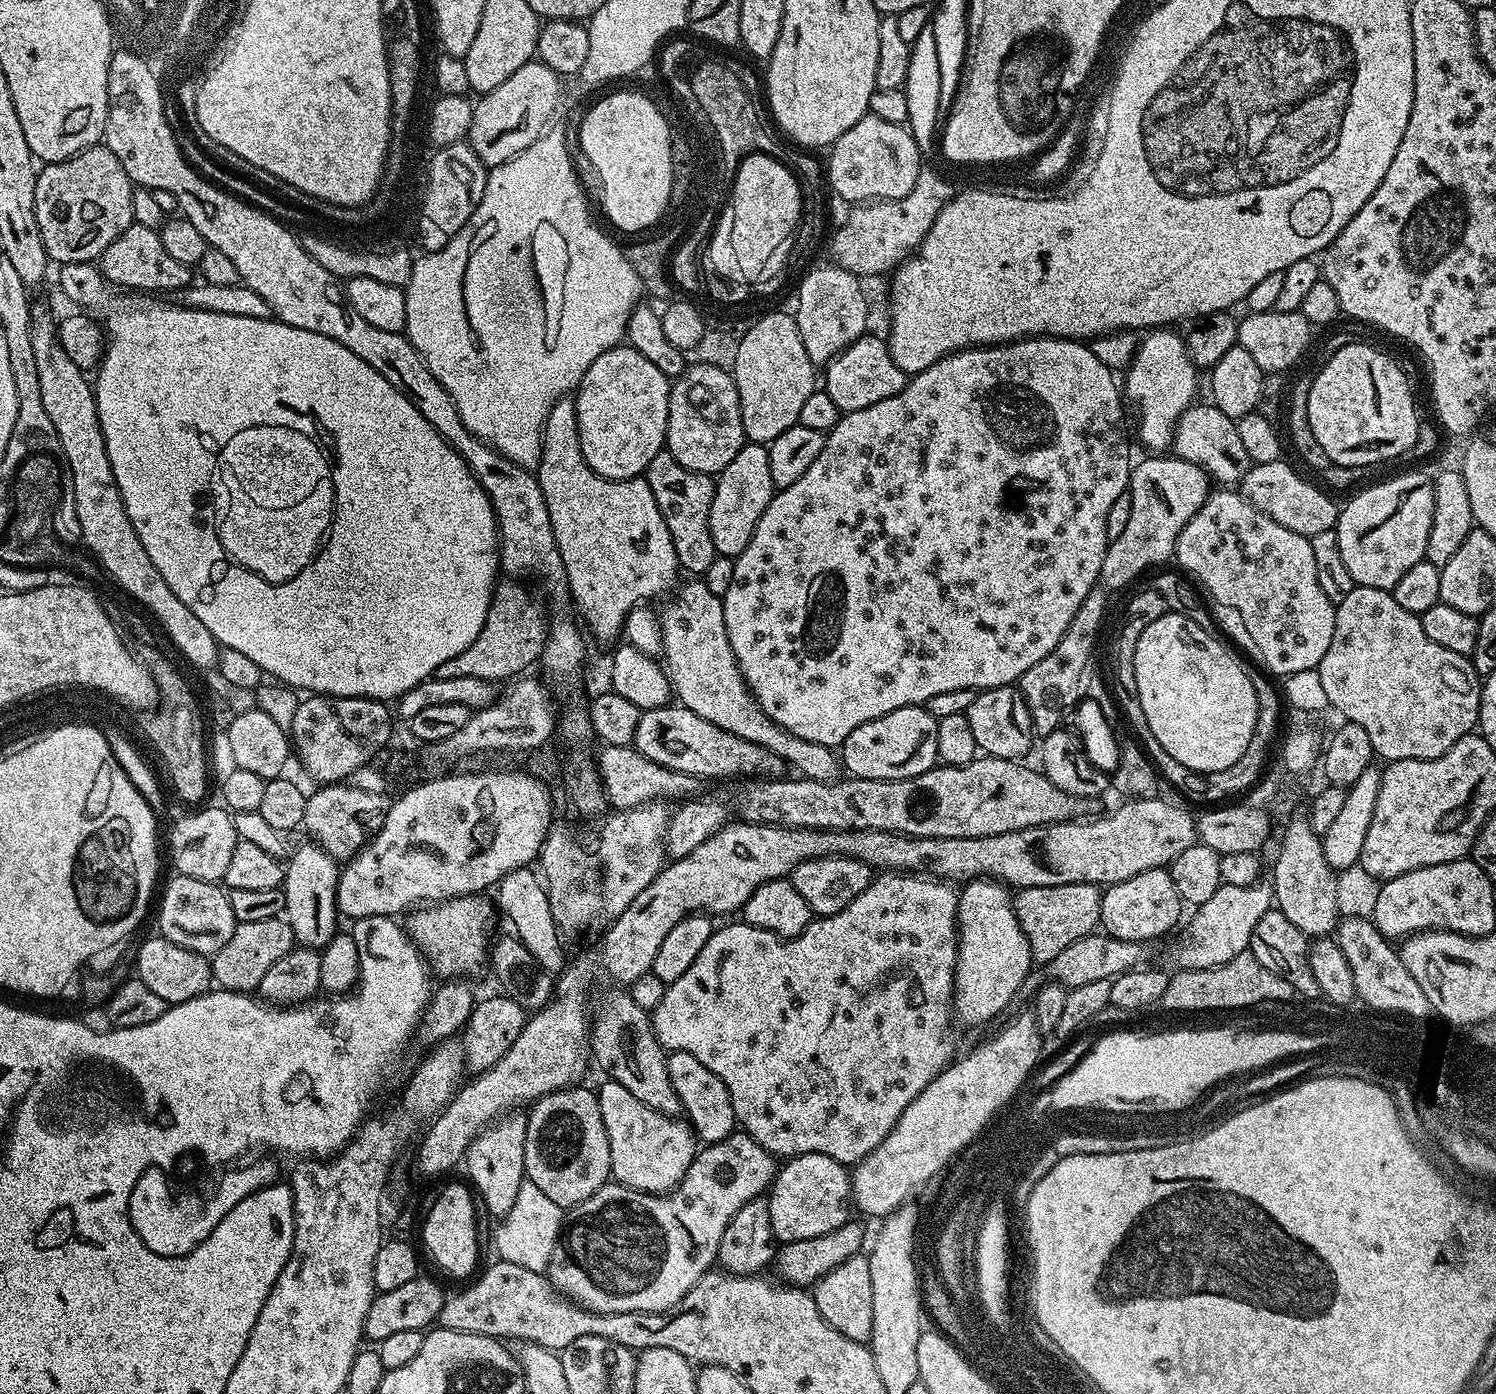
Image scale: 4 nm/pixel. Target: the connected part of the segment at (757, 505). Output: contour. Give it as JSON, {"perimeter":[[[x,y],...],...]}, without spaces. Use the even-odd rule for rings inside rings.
{"perimeter":[[[745,443],[738,454],[734,454],[734,462],[730,462],[730,466],[718,473],[715,482],[714,502],[710,502],[710,538],[714,538],[716,555],[735,558],[742,554],[742,550],[746,550],[754,534],[754,526],[758,526],[758,518],[766,514],[766,506],[770,506],[777,491],[770,478],[767,447],[763,444]]]}

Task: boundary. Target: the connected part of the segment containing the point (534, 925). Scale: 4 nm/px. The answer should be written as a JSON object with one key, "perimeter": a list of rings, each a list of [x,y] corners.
{"perimeter":[[[531,867],[519,868],[513,872],[507,872],[500,879],[500,883],[495,885],[495,892],[495,903],[498,905],[503,919],[505,916],[512,923],[511,931],[522,942],[522,946],[526,946],[526,950],[530,950],[530,954],[534,954],[534,958],[543,966],[545,972],[553,974],[563,972],[566,967],[565,941],[556,928],[554,914],[550,914],[548,890],[542,883],[541,877]]]}

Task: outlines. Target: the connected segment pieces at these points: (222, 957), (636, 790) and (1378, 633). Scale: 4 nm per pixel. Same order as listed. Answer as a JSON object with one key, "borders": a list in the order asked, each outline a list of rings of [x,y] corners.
{"borders":[[[[280,916],[266,918],[263,922],[237,924],[234,934],[230,934],[230,942],[210,958],[213,981],[226,992],[255,993],[270,966],[274,966],[274,962],[293,947],[292,927]]],[[[603,745],[598,752],[598,767],[600,782],[604,787],[604,794],[608,797],[609,805],[613,809],[637,808],[643,804],[653,802],[675,802],[692,798],[702,785],[701,777],[687,776],[681,772],[670,770],[666,766],[658,766],[658,762],[650,762],[644,755],[637,752],[635,747]]],[[[1354,586],[1350,590],[1350,594],[1346,594],[1346,598],[1339,600],[1336,604],[1336,617],[1334,618],[1334,638],[1330,638],[1330,646],[1326,649],[1326,655],[1322,657],[1318,671],[1322,678],[1322,687],[1326,689],[1329,705],[1333,709],[1337,708],[1344,715],[1343,719],[1347,723],[1357,724],[1362,726],[1362,730],[1366,730],[1367,736],[1370,737],[1373,753],[1379,759],[1381,756],[1384,762],[1438,758],[1442,754],[1446,754],[1446,750],[1450,750],[1450,746],[1454,746],[1454,742],[1458,742],[1458,738],[1469,735],[1480,722],[1480,688],[1478,687],[1476,667],[1473,666],[1471,659],[1462,654],[1454,654],[1454,650],[1446,650],[1442,646],[1438,646],[1438,642],[1433,642],[1426,634],[1426,630],[1422,630],[1419,615],[1398,606],[1398,602],[1387,588]]]]}

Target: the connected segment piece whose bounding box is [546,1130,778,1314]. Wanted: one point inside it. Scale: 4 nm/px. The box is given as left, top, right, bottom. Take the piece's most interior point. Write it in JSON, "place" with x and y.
{"place":[623,1250]}

